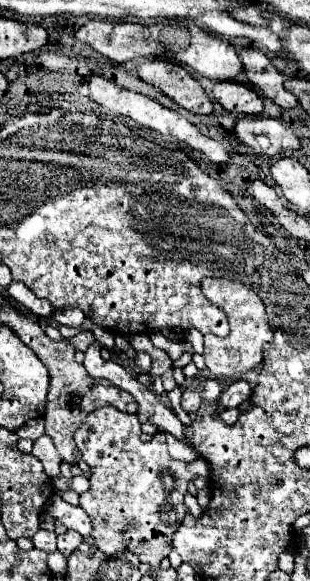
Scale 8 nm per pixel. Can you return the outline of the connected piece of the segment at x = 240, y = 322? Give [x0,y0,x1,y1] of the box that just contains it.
[202,278,274,378]

